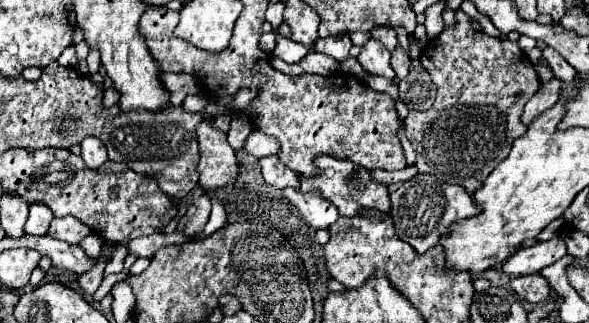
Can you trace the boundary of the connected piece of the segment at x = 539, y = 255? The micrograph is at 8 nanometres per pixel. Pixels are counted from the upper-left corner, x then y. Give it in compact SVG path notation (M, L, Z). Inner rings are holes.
M552 238L548 242L536 242L530 248L520 248L508 262L504 262L504 272L510 276L536 274L542 268L558 262L566 256L566 242L562 238Z

